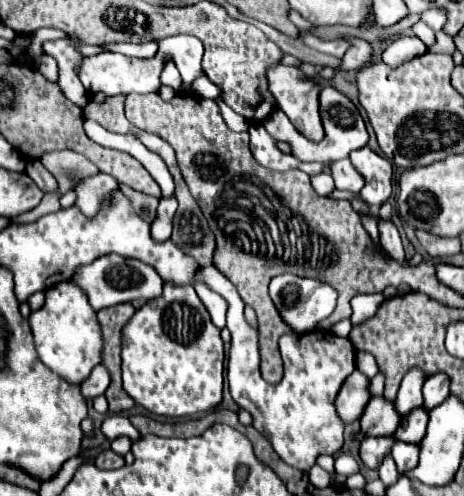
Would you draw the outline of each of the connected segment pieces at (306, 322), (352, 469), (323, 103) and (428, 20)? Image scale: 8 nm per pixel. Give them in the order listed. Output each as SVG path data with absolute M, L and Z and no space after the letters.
M284 273L284 275L278 275L270 281L270 297L272 297L274 305L278 307L282 319L286 319L286 323L290 323L290 327L296 333L304 333L308 329L314 329L320 321L324 321L326 317L332 315L332 311L336 307L338 293L330 285L326 285L318 279L308 279L308 277Z
M340 455L336 457L336 471L342 475L352 475L360 471L360 463L352 455Z
M324 87L320 93L320 115L322 115L322 123L324 123L324 131L326 137L318 143L308 141L306 149L294 149L294 141L292 145L292 155L296 155L302 161L318 161L322 163L326 169L330 167L330 163L338 161L338 159L346 159L354 149L360 149L368 143L368 131L364 125L364 119L360 115L360 111L356 109L356 105L338 89L334 87Z
M433 8L421 15L425 22L434 32L440 31L446 23L446 12L444 9Z

